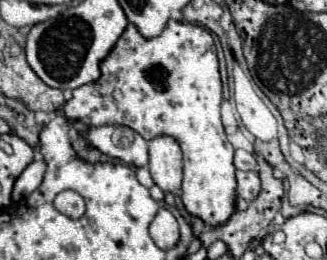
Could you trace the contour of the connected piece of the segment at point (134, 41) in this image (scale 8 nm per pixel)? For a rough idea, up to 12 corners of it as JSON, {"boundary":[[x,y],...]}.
{"boundary":[[133,24],[65,116],[171,136],[183,206],[237,212],[209,30]]}

